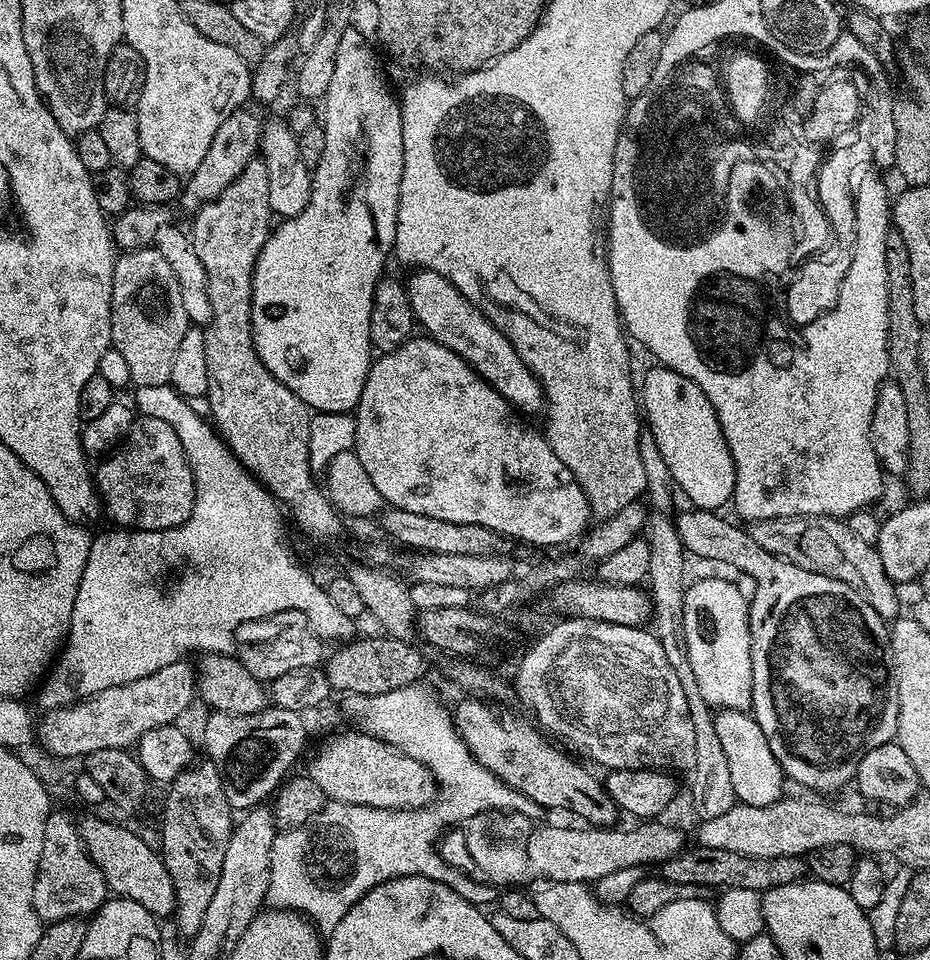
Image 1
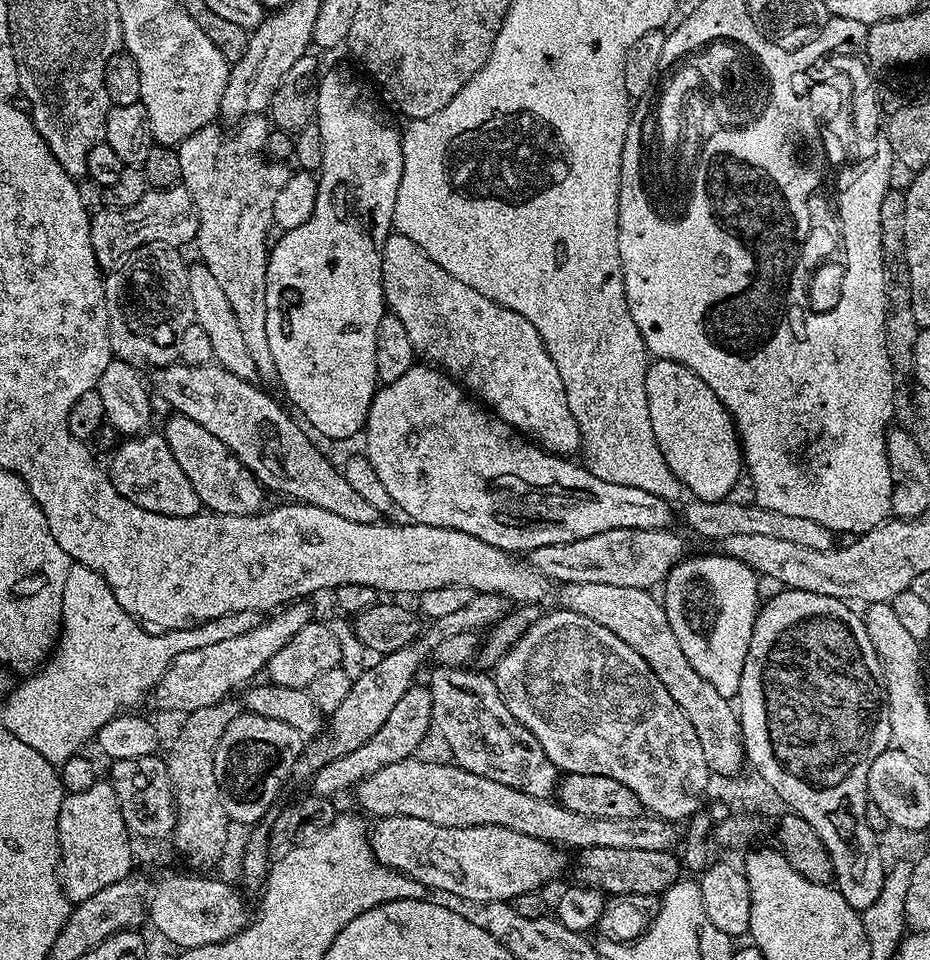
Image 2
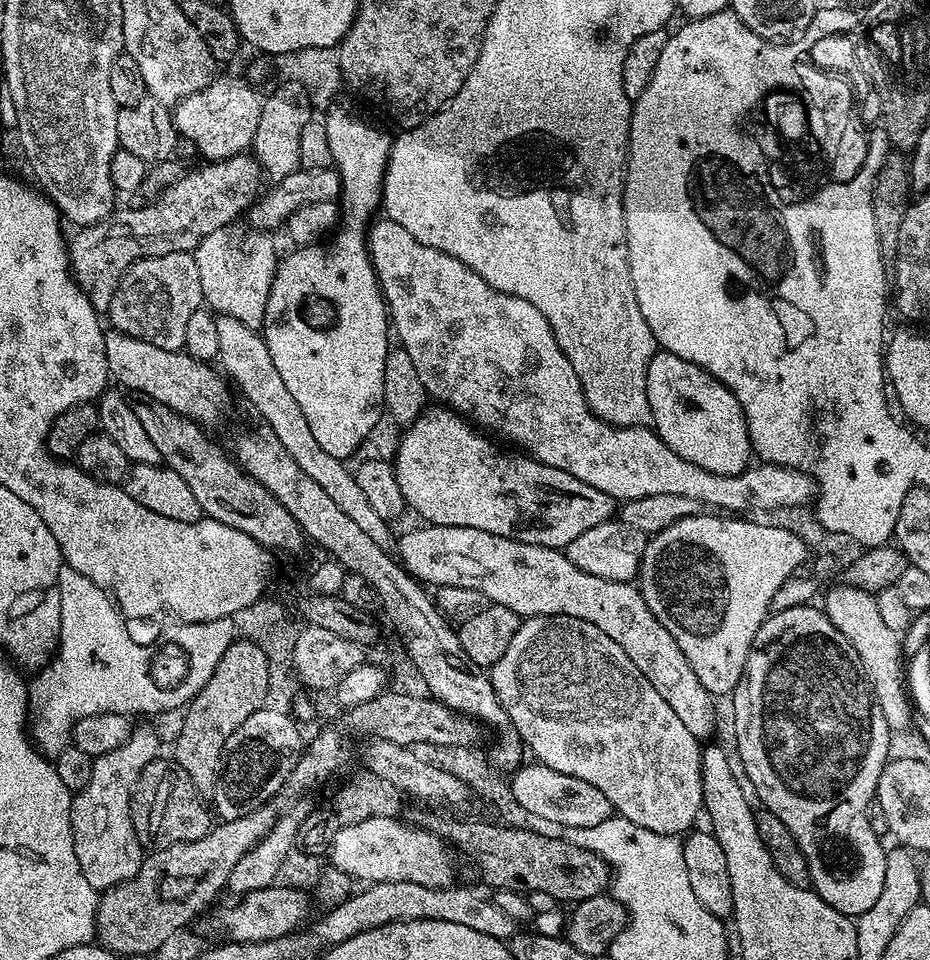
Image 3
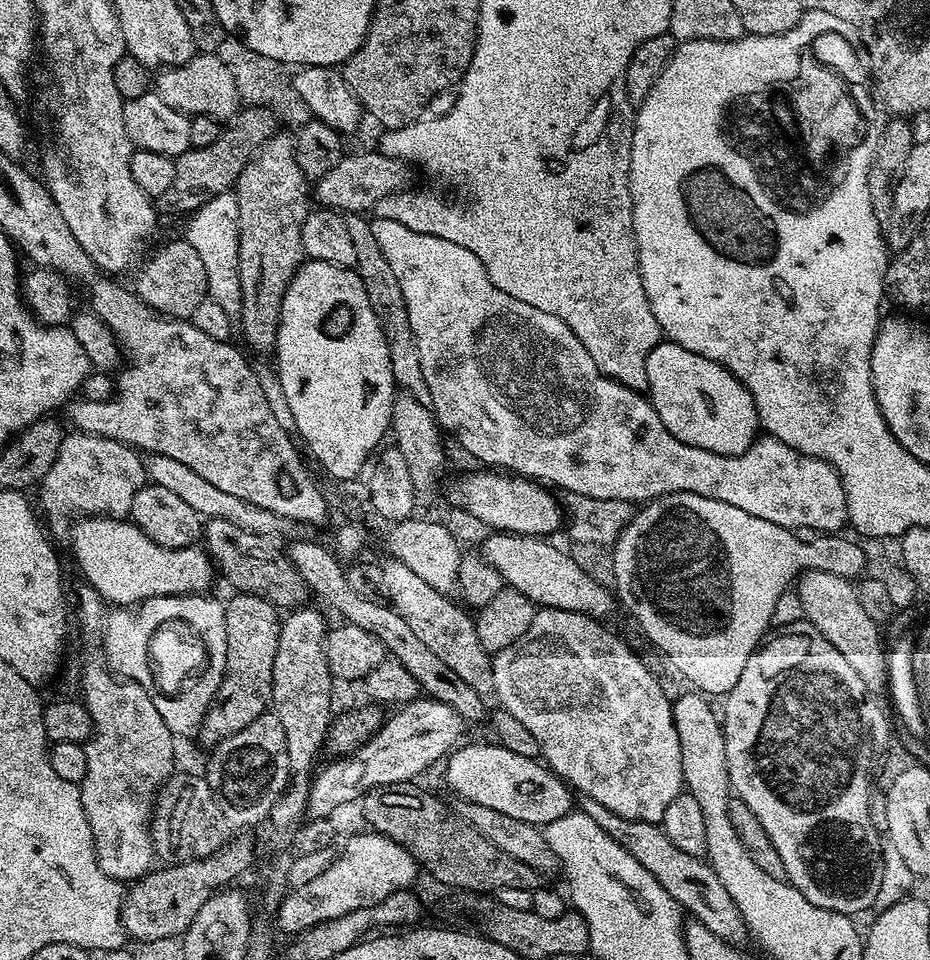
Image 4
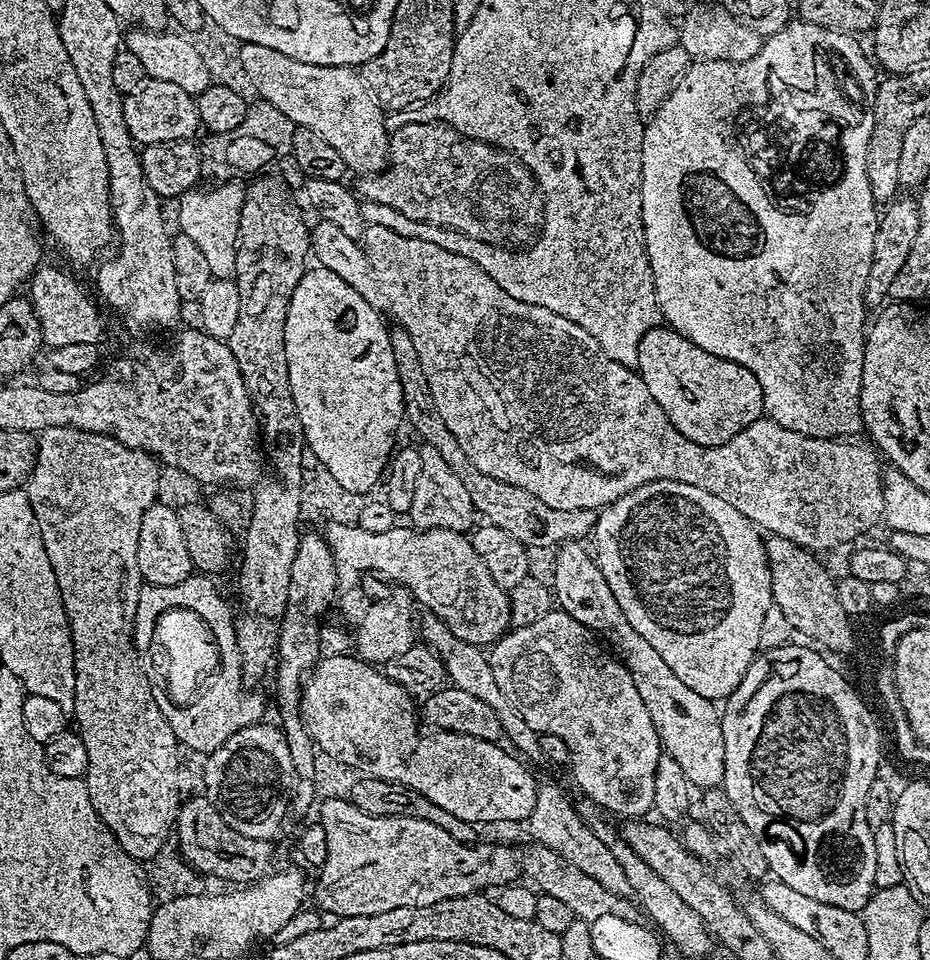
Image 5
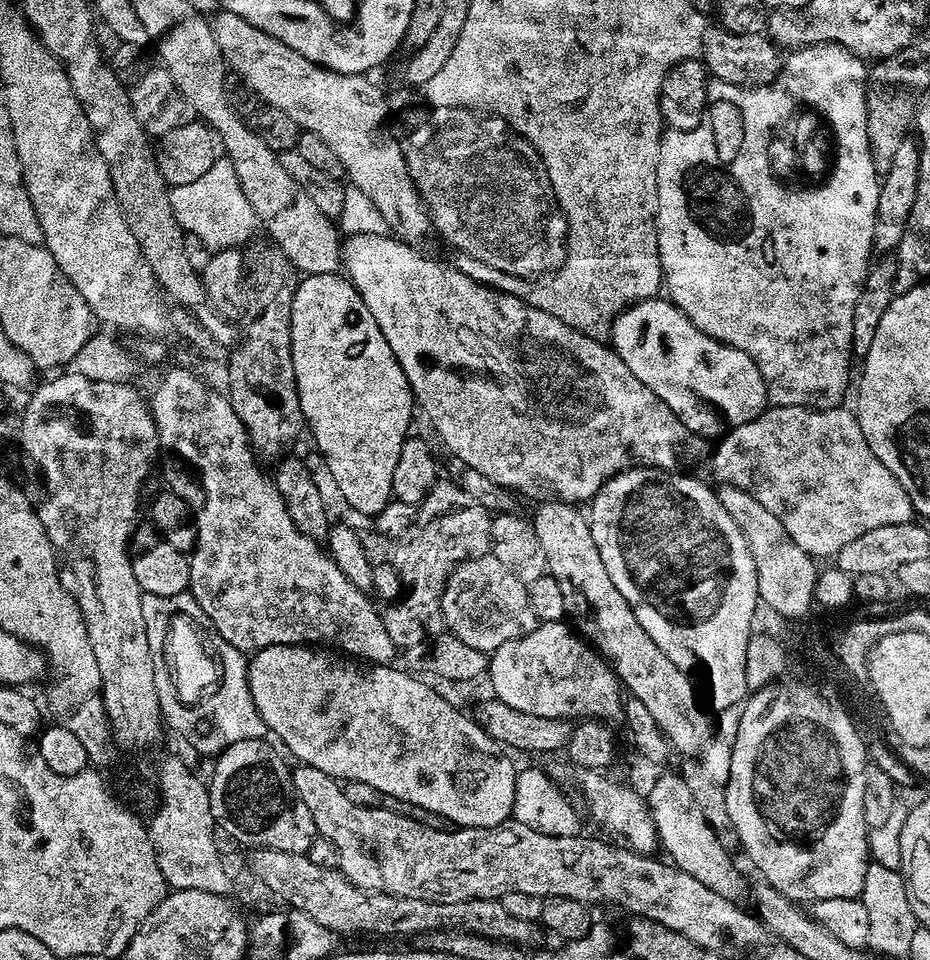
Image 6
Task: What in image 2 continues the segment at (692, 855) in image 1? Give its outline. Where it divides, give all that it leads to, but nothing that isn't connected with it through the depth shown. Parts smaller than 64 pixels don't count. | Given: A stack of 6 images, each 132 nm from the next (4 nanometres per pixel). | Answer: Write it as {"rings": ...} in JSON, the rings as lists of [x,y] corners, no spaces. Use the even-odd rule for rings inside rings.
{"rings":[[[594,846],[593,848],[581,848],[579,849],[577,860],[574,860],[574,868],[576,864],[576,876],[575,878],[581,885],[588,888],[599,888],[603,893],[609,897],[614,896],[655,896],[659,897],[665,893],[668,888],[674,886],[677,880],[682,876],[682,865],[679,857],[673,851],[663,852],[662,850],[614,850],[614,846]]]}

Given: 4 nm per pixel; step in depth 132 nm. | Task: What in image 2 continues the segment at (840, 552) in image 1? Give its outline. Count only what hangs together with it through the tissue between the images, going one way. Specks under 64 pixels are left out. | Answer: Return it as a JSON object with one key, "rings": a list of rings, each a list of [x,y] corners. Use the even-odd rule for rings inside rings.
{"rings":[[[732,498],[714,502],[691,499],[691,503],[684,510],[684,518],[694,533],[716,542],[722,542],[731,535],[769,535],[770,538],[794,542],[797,546],[810,546],[810,550],[830,550],[834,547],[833,532],[821,523],[813,522],[810,518],[799,518],[766,510],[765,507],[752,502],[744,504],[734,501]]]}

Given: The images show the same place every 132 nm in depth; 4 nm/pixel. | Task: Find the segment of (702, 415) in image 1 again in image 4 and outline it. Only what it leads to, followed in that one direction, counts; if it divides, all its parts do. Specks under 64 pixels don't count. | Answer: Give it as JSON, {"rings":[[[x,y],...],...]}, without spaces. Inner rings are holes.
{"rings":[[[661,342],[646,358],[646,382],[646,395],[662,418],[662,426],[678,442],[710,450],[710,454],[740,456],[758,438],[760,419],[750,390],[718,362],[677,344]]]}

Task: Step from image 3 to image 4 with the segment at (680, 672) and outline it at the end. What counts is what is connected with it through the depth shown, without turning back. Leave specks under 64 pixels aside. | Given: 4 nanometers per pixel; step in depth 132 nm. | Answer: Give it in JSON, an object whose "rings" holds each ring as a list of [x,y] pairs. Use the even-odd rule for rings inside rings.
{"rings":[[[493,531],[482,547],[482,555],[504,579],[507,587],[526,594],[540,608],[557,608],[571,612],[584,612],[588,616],[605,618],[612,612],[614,596],[604,584],[599,584],[578,561],[567,556],[560,548],[548,544],[547,539],[535,536],[517,536],[515,532]]]}

